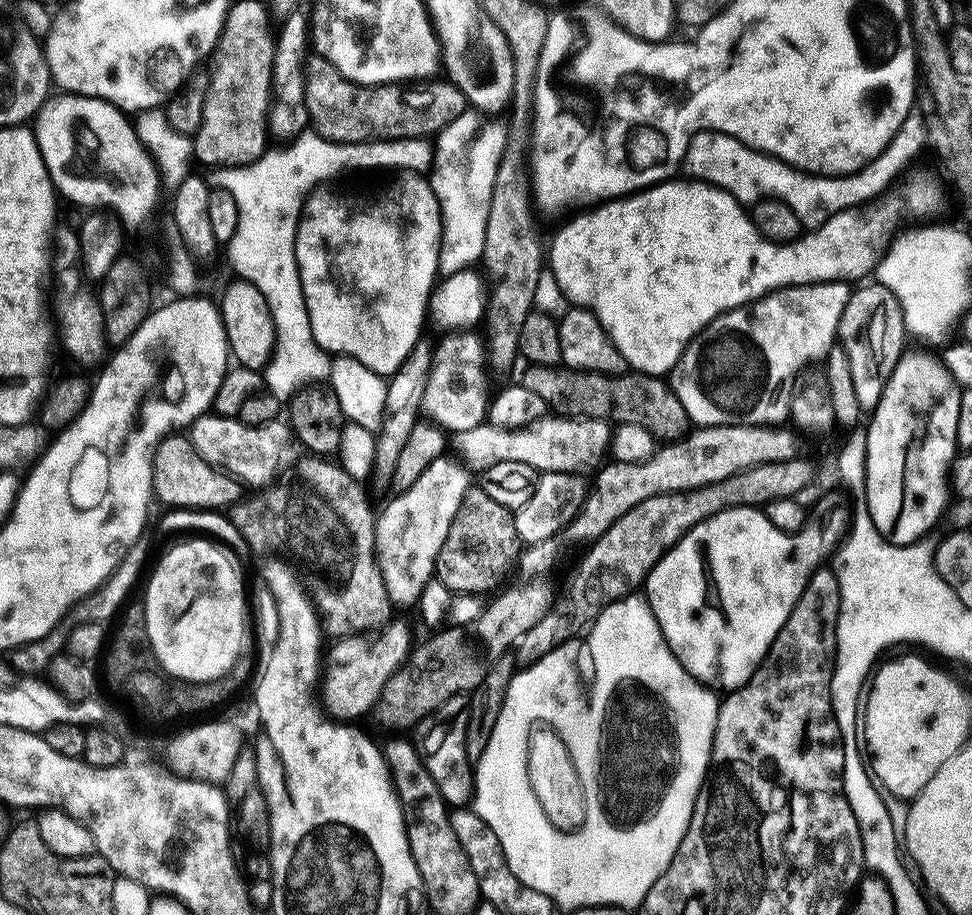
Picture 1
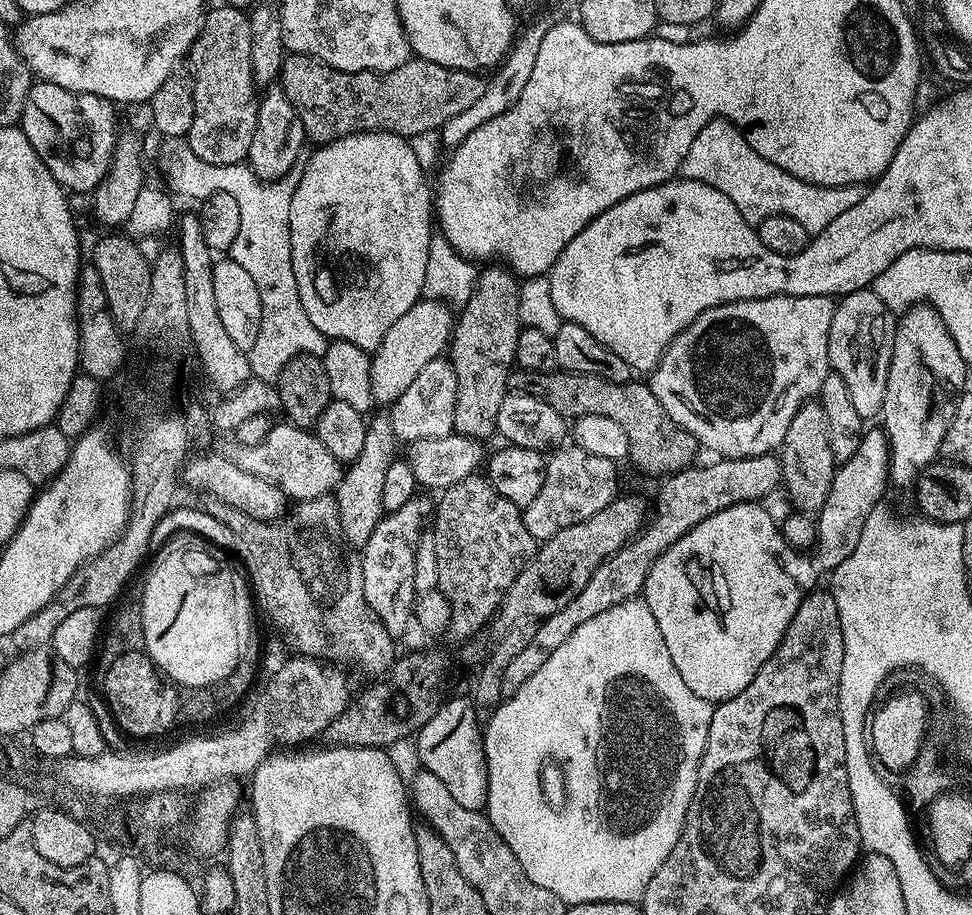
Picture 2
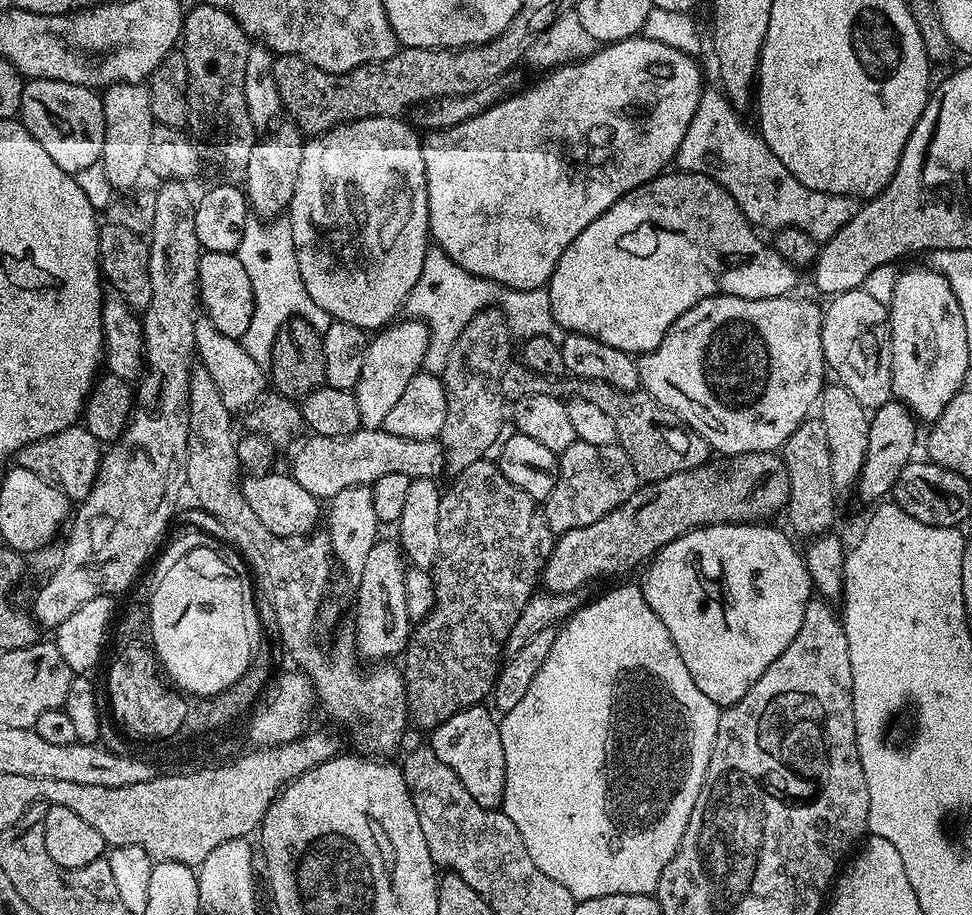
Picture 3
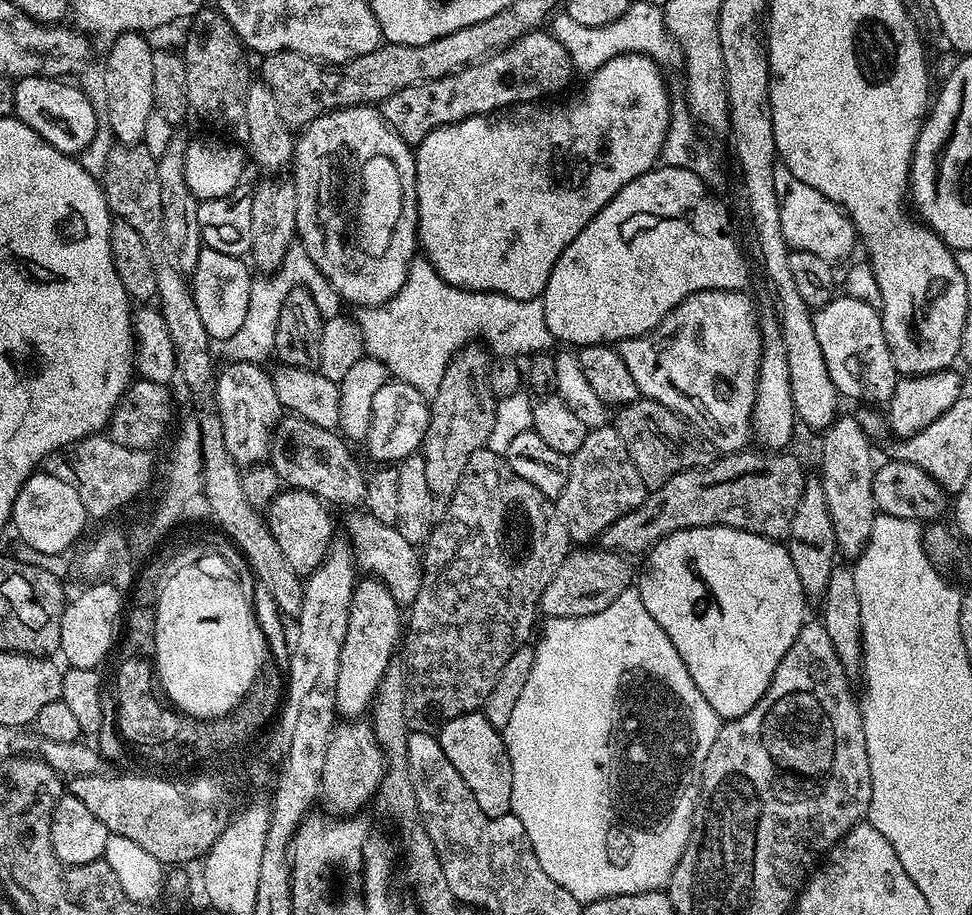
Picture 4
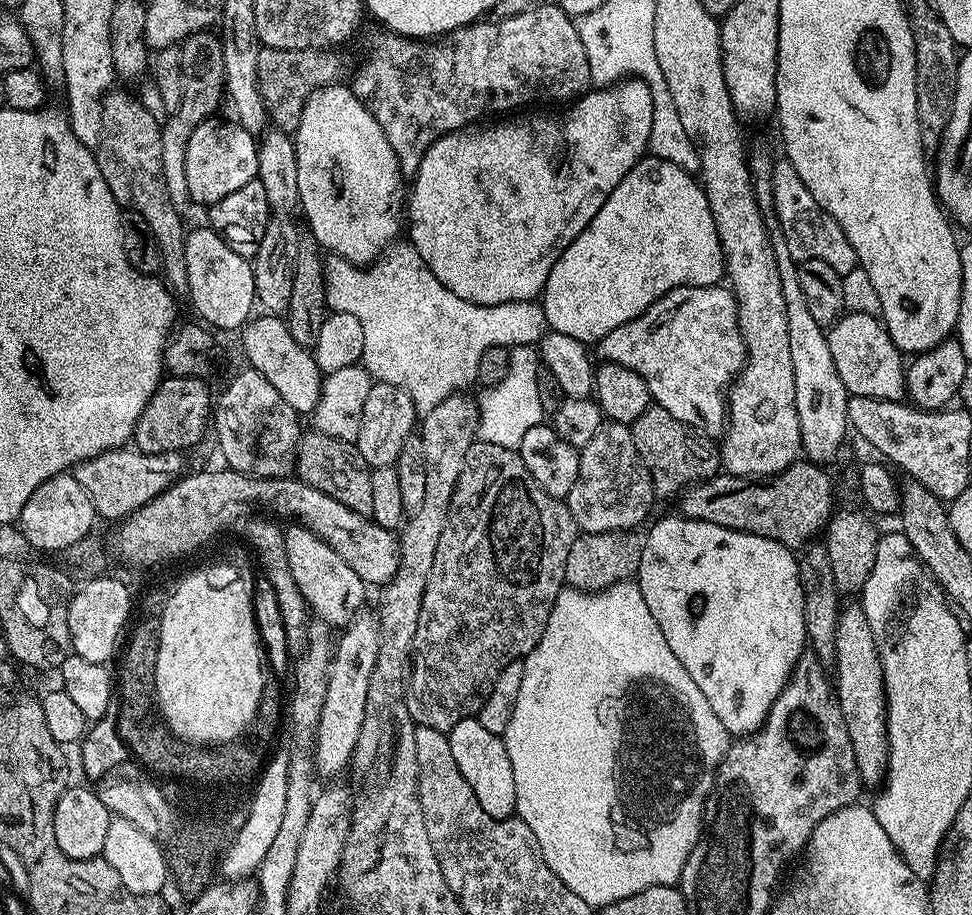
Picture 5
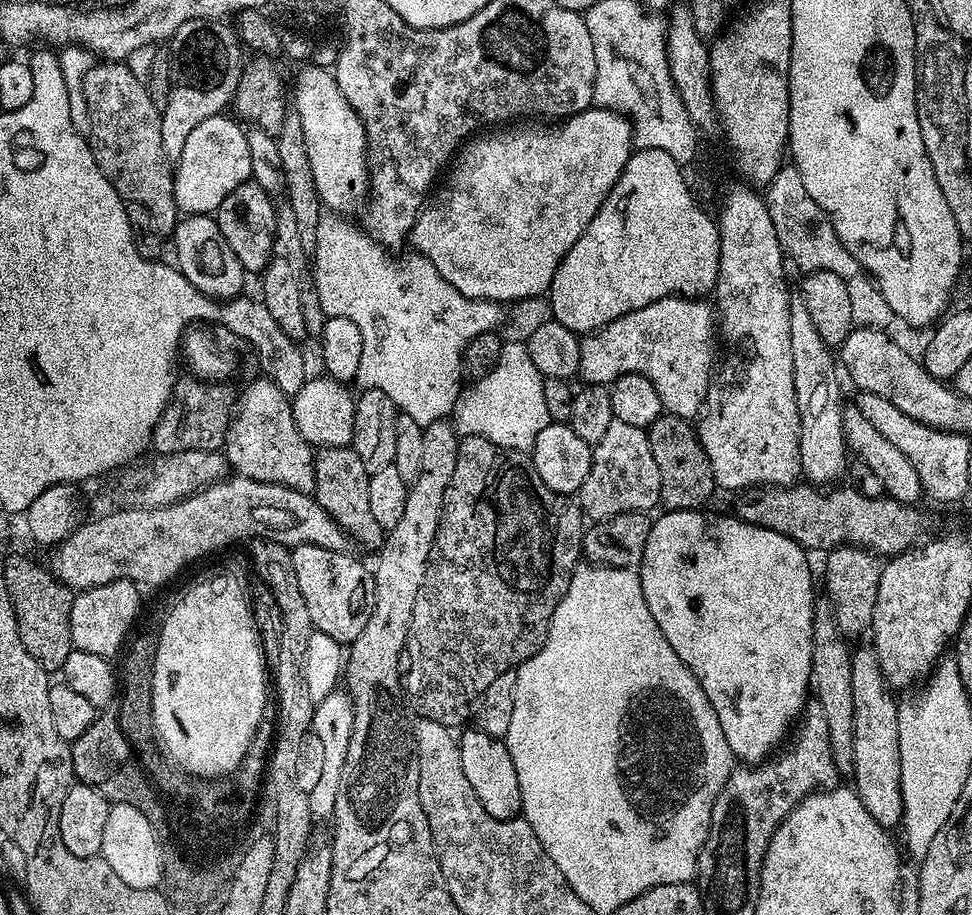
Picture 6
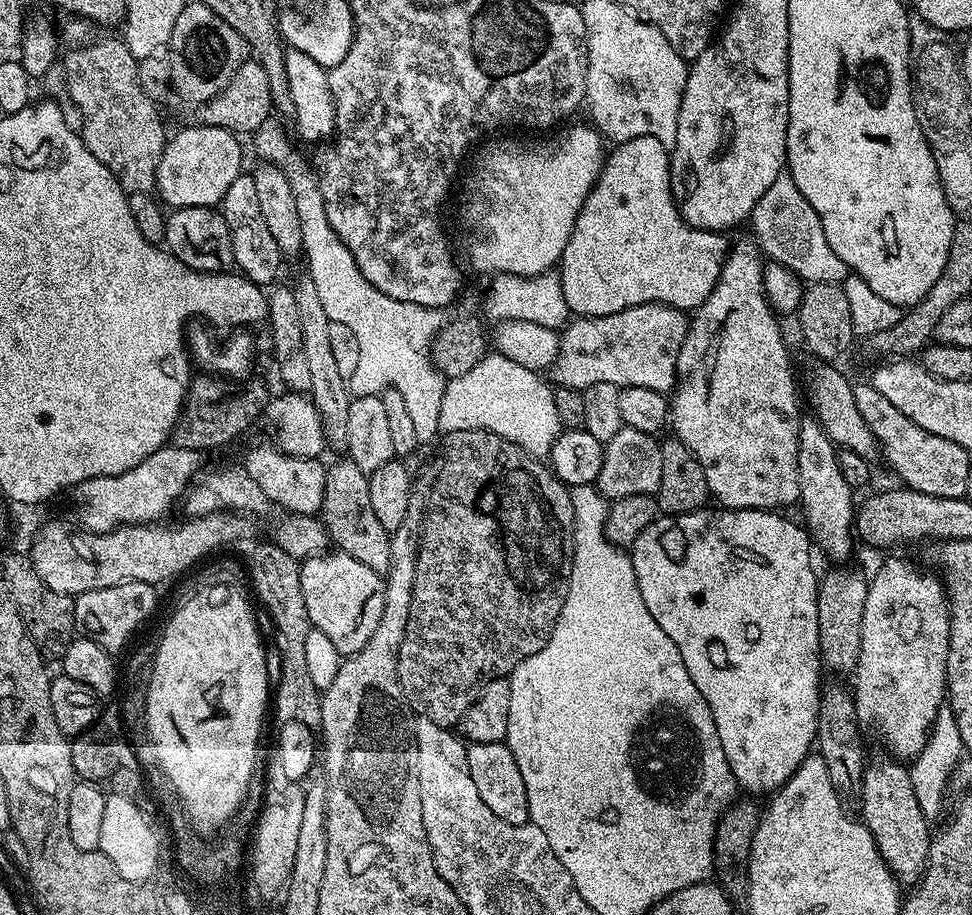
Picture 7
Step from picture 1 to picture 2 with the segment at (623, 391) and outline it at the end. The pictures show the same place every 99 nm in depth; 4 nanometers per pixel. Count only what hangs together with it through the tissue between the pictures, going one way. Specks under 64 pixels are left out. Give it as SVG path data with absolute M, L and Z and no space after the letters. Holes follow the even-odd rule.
M516 370L508 377L509 389L542 398L565 418L578 416L614 418L614 422L618 422L618 426L626 430L628 460L636 463L638 467L656 474L681 472L683 468L689 467L695 461L692 459L696 456L698 441L674 418L670 418L670 414L666 414L662 402L658 402L658 398L647 383L636 383L623 384L594 374L563 370L555 372Z

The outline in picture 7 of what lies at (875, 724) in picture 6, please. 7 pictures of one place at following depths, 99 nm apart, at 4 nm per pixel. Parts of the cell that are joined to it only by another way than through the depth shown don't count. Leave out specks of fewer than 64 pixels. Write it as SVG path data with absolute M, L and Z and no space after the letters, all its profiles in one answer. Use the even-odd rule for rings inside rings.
M884 759L888 760L876 760L873 764L871 761L864 769L862 794L858 801L859 815L872 831L876 849L887 862L889 870L901 885L912 886L924 874L934 832L928 829L929 817L922 814L922 806L918 806L918 798L914 798L911 771L895 759Z

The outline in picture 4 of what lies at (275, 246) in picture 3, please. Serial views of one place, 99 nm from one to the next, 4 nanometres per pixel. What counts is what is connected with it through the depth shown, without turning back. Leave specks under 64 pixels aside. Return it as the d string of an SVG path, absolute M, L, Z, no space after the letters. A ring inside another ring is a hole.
M298 242L293 243L292 249L288 251L286 258L271 278L253 279L250 290L250 306L246 310L246 318L242 321L242 327L238 330L238 334L230 334L230 338L223 341L222 344L229 361L241 360L247 364L263 365L264 359L273 355L274 330L278 326L278 313L282 310L282 302L286 298L286 294L290 294L290 290L298 287L310 290L314 302L318 302L318 310L324 317L341 315L340 296L329 286L327 278L314 266L310 254L306 254L303 246Z

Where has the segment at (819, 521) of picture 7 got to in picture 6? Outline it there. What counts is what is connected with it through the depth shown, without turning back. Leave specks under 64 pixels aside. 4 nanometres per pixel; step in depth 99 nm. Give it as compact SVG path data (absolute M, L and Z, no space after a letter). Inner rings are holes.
M798 294L790 299L790 355L794 357L794 394L798 398L800 419L800 470L807 483L832 486L845 479L850 463L842 430L846 404L840 401L840 384L836 381L837 357L833 349L822 342L806 311L804 299Z

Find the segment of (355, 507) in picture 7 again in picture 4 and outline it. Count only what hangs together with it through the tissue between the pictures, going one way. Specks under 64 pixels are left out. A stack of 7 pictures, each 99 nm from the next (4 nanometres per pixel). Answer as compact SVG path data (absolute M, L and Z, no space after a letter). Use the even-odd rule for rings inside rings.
M284 414L272 434L270 463L289 488L300 488L332 506L360 506L368 485L366 472L360 469L359 462L352 457L348 447L349 441L333 429L314 426L314 422L306 422L306 418L301 416Z

